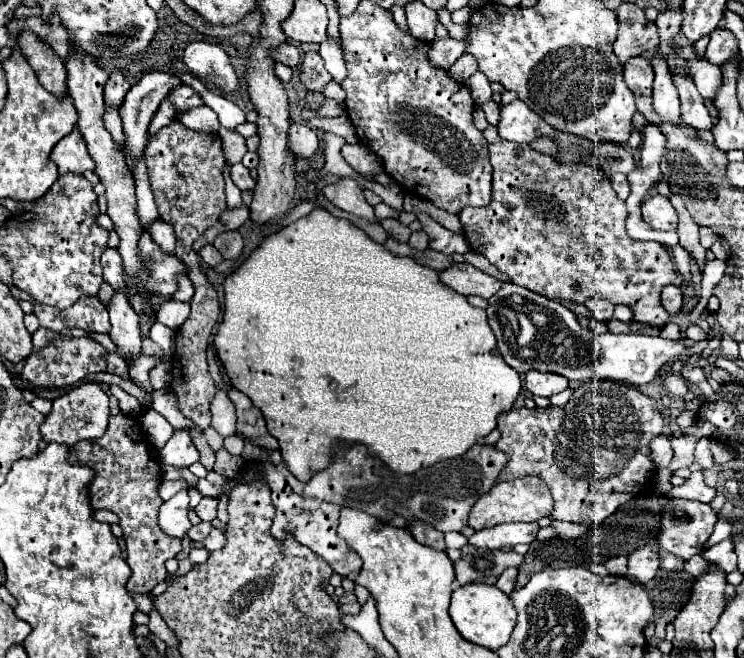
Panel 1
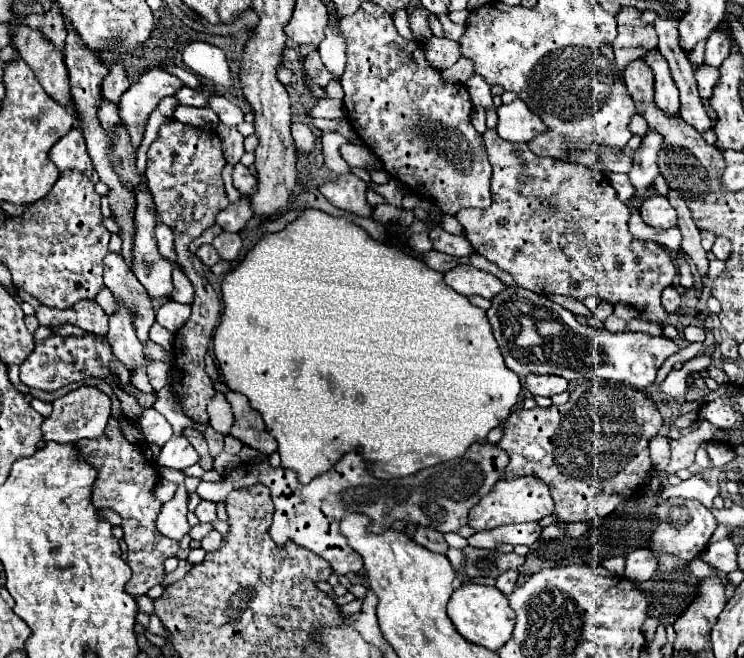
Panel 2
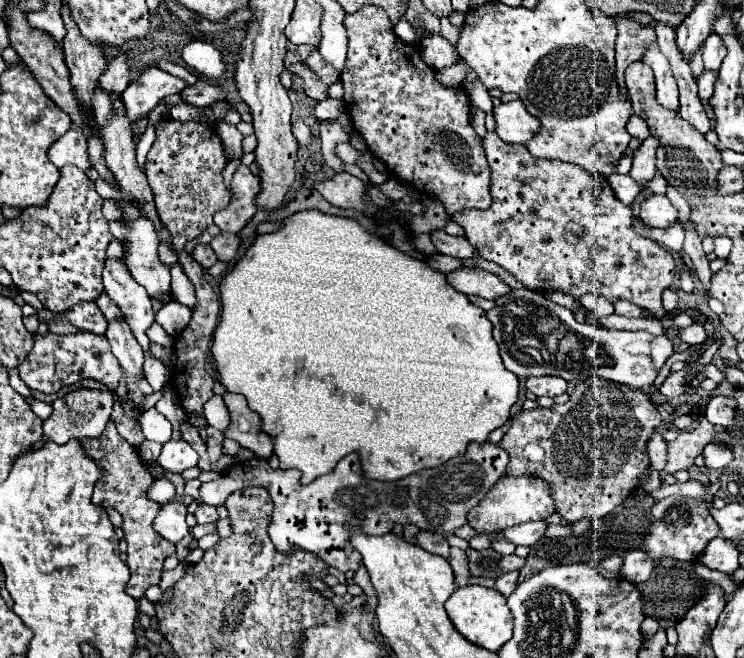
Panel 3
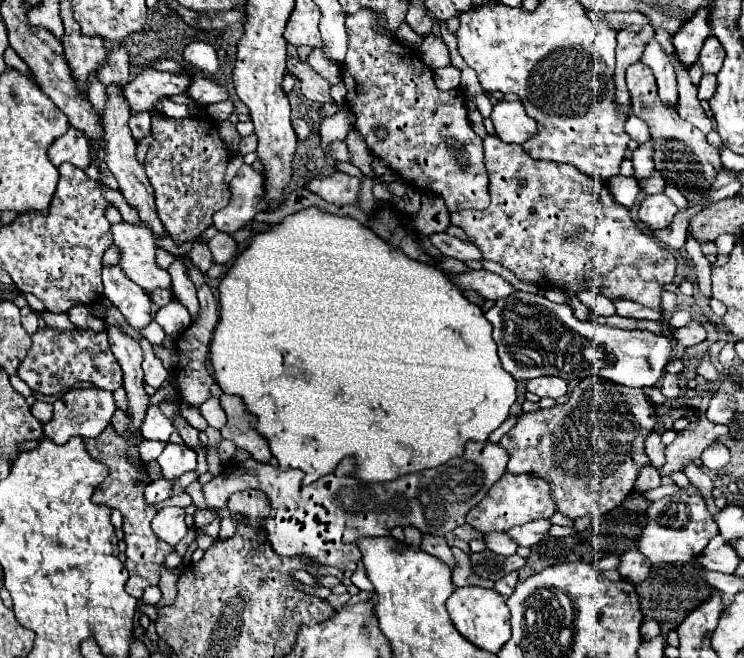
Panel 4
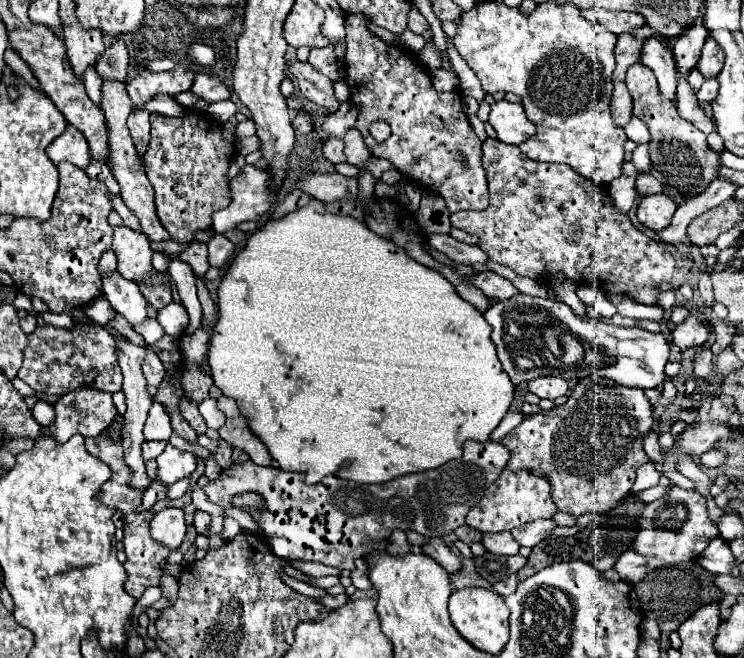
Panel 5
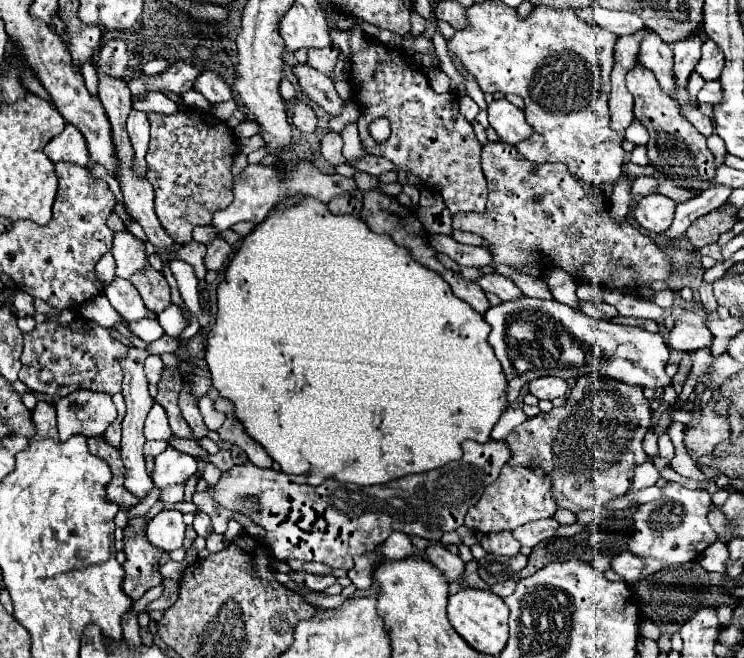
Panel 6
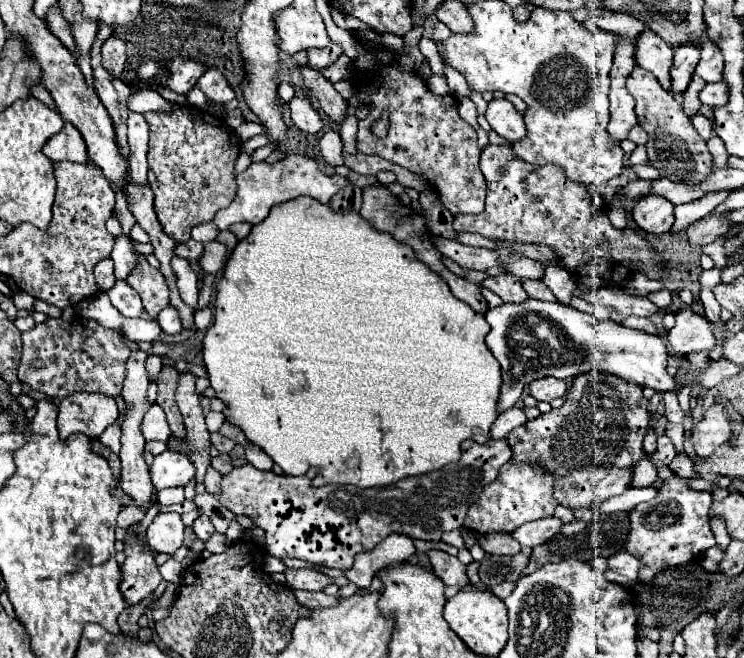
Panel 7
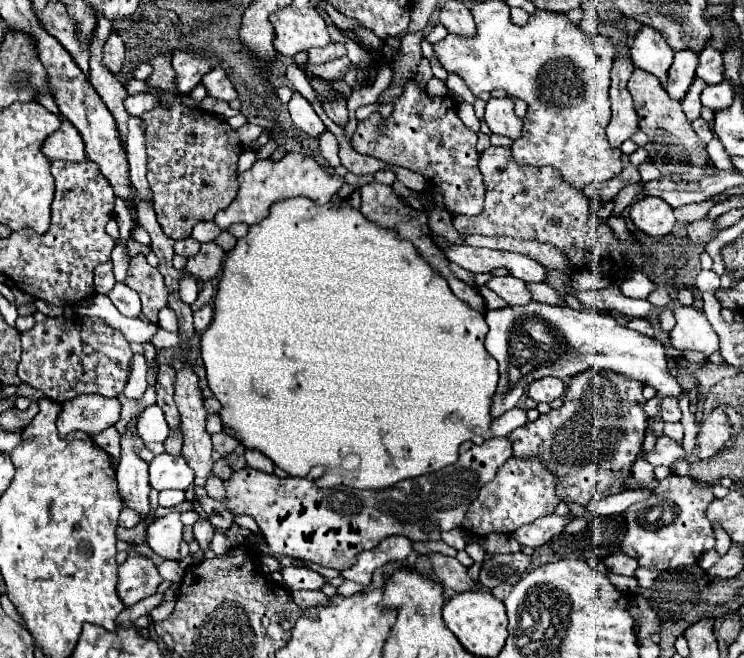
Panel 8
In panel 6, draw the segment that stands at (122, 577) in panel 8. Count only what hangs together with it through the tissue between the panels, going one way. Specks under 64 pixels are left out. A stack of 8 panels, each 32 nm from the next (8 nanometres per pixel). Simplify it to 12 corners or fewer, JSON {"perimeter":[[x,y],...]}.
{"perimeter":[[144,518],[124,528],[122,590],[136,602],[162,582]]}

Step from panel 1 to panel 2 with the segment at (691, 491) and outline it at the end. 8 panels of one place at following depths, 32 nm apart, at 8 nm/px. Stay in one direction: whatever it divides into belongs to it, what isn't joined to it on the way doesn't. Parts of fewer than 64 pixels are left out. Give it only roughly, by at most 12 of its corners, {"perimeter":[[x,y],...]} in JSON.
{"perimeter":[[694,474],[688,484],[666,486],[658,497],[698,500],[712,508],[719,494],[718,486],[710,486]]}

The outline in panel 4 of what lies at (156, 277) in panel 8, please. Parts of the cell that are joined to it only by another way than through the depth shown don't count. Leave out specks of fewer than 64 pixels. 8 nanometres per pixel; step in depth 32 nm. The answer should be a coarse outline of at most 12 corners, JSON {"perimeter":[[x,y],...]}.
{"perimeter":[[170,288],[146,292],[158,308],[172,302]]}

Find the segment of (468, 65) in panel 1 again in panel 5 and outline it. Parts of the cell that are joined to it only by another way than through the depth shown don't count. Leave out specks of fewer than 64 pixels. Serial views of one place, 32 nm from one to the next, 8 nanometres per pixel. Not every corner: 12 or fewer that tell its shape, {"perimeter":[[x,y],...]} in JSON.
{"perimeter":[[444,68],[430,70],[430,80],[438,92],[456,86],[454,72]]}

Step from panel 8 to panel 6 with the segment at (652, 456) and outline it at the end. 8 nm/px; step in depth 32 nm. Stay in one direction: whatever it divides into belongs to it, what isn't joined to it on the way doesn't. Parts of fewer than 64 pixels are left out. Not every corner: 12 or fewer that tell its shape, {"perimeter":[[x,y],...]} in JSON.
{"perimeter":[[668,434],[658,438],[658,462],[670,464],[674,446]]}

